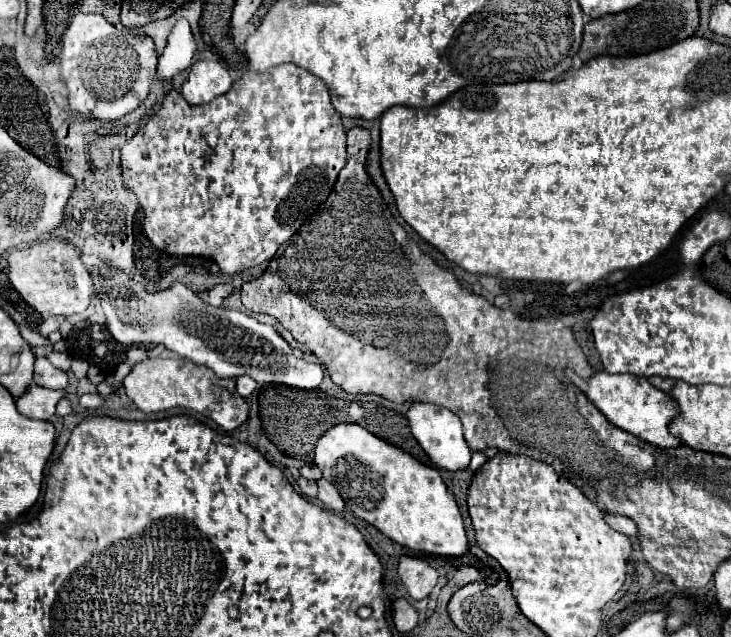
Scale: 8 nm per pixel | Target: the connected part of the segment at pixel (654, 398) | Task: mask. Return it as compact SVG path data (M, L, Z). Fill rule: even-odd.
M604 370L592 374L588 380L580 378L576 372L570 372L570 378L614 426L660 448L680 446L680 440L668 432L670 418L678 414L678 406L668 394L654 388L646 378L632 376L632 374L610 374Z

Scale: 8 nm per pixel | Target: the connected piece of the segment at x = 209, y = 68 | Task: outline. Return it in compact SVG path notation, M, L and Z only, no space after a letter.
M198 60L192 64L188 80L182 84L180 92L190 106L208 104L220 94L226 94L232 86L228 68L216 60Z

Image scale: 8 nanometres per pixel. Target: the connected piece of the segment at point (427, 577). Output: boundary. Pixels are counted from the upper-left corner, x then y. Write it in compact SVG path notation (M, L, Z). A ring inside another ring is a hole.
M400 556L398 576L406 586L410 600L414 602L424 600L432 592L438 580L438 572L428 562L416 556Z

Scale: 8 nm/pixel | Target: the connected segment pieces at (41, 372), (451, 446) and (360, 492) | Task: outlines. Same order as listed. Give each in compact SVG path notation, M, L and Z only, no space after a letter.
M36 358L34 384L50 390L64 390L68 386L68 376L66 372L54 368L48 358Z
M412 402L406 412L406 418L410 422L412 436L418 440L422 450L432 458L432 462L438 468L458 472L458 470L466 470L470 466L472 452L470 452L468 444L464 442L460 418L452 410L446 410L436 404L428 404L428 402Z
M338 424L322 438L318 438L314 462L322 470L322 476L336 486L336 490L340 492L346 506L354 512L354 516L376 526L390 540L414 552L426 552L438 556L462 556L468 552L468 538L458 504L454 496L448 492L440 472L434 466L422 464L408 452L376 438L372 432L368 432L358 424Z

